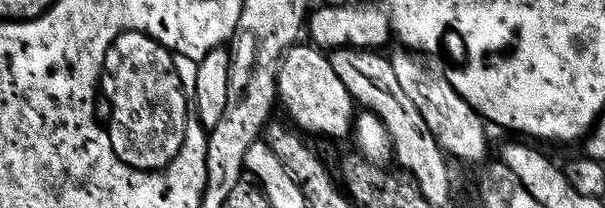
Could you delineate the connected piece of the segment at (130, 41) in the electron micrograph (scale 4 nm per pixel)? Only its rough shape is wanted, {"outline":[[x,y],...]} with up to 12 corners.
{"outline":[[121,34],[100,90],[108,133],[134,170],[163,171],[186,139],[171,51]]}

